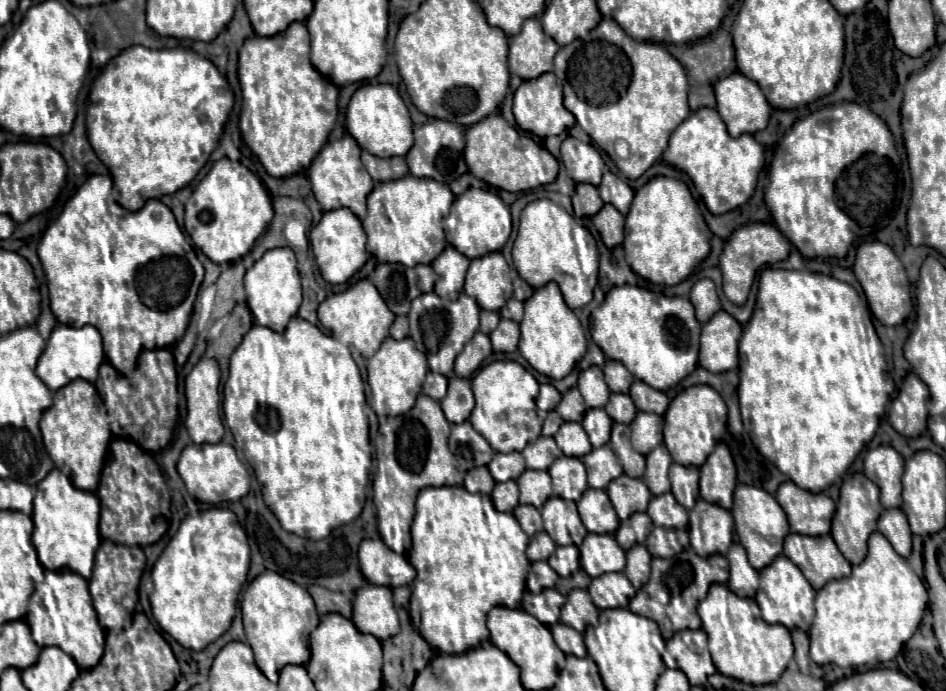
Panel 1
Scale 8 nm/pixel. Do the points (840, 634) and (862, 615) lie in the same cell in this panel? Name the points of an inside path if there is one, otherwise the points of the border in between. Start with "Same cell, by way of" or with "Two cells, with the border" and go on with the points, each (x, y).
Same cell, by way of (844, 614)

